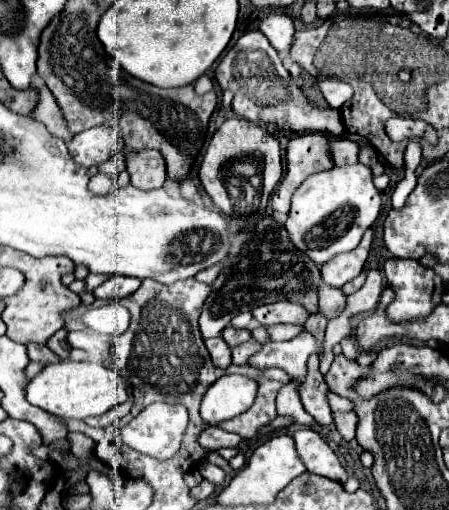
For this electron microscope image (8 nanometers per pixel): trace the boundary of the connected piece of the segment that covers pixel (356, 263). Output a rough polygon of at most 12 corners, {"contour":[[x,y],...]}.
{"contour":[[373,230],[355,250],[321,268],[323,282],[341,288],[357,278],[369,256]]}

